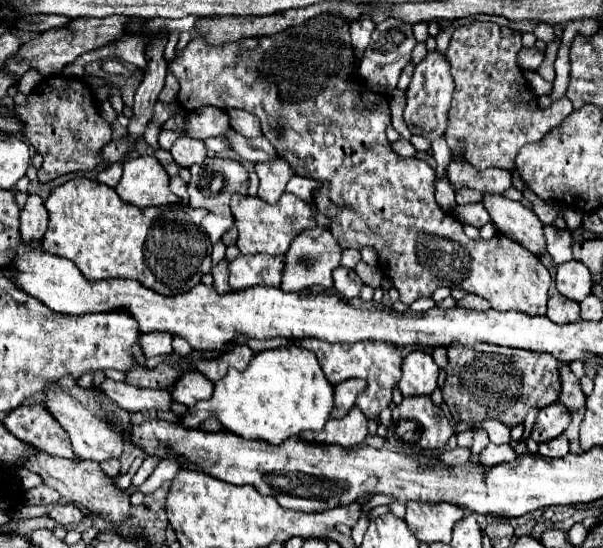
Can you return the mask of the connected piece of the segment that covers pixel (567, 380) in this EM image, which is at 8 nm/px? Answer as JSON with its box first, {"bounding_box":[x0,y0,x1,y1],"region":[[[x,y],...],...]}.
{"bounding_box":[559,365,585,413],"region":[[[561,365],[559,369],[561,373],[561,395],[559,395],[559,401],[573,413],[577,409],[583,409],[585,407],[585,395],[579,387],[579,379],[571,373],[569,365]]]}

